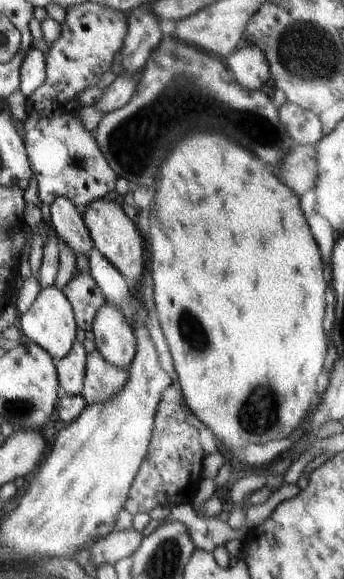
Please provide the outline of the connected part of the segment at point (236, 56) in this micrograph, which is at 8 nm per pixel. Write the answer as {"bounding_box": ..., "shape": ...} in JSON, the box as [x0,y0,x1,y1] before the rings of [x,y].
{"bounding_box":[226,42,270,91],"shape":[[[243,42],[226,57],[226,64],[234,78],[249,91],[260,91],[270,78],[265,54],[258,48]]]}

